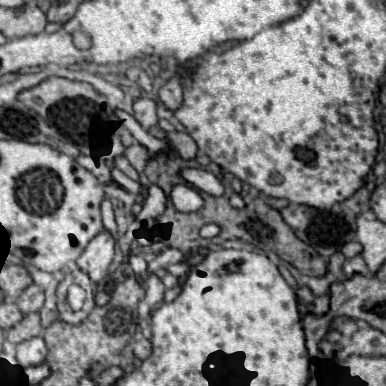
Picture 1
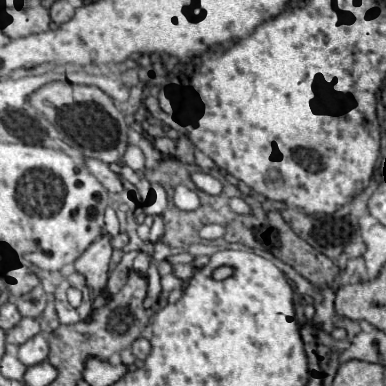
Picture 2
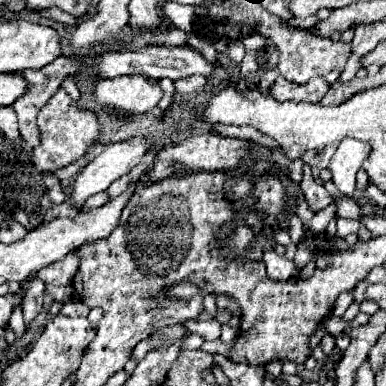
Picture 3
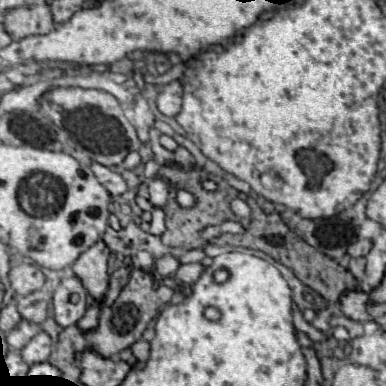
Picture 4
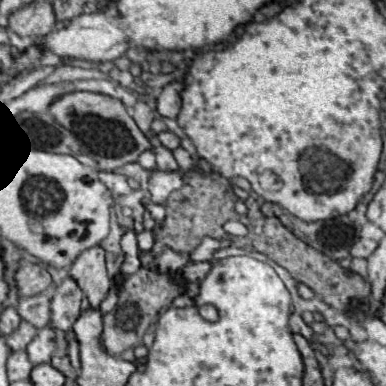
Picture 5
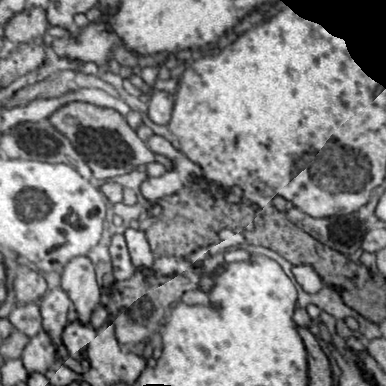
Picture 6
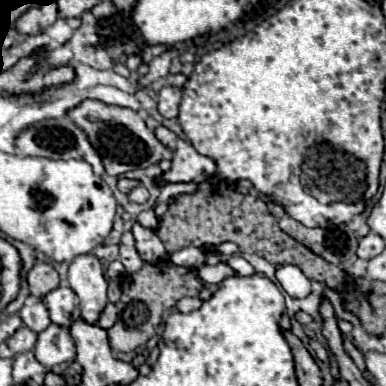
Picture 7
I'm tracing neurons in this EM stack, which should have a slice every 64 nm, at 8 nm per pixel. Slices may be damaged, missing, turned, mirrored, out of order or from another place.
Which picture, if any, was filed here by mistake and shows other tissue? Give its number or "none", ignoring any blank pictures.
3

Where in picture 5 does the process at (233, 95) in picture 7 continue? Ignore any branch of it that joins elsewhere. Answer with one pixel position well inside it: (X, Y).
(295, 107)

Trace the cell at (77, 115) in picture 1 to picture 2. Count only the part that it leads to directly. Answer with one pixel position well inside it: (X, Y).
(87, 117)

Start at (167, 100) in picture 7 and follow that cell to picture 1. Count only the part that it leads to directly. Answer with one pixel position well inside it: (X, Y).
(171, 95)

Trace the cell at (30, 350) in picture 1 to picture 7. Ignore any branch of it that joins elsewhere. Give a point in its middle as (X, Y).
(54, 346)

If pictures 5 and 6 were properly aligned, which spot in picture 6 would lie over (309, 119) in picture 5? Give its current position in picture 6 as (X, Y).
(300, 126)

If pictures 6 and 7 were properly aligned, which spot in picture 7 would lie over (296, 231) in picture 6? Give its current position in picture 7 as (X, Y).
(287, 238)

